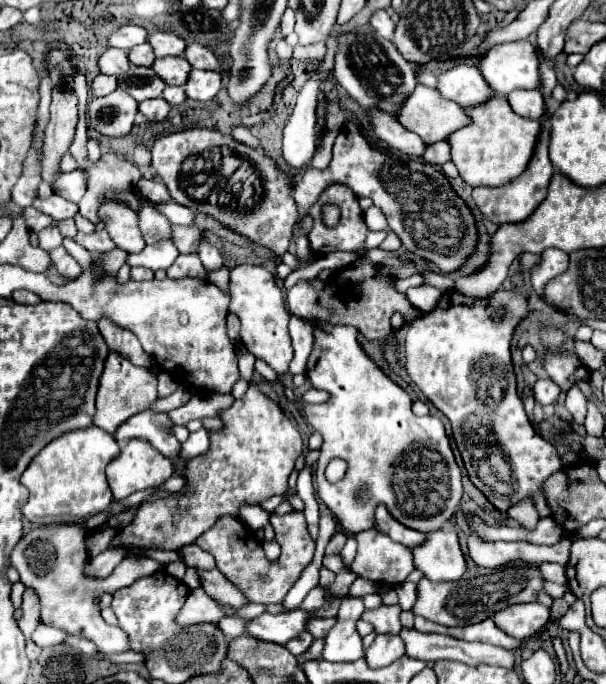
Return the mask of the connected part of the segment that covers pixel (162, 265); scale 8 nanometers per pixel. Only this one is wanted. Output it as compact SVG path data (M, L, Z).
M162 241L162 243L146 245L146 249L142 253L128 255L126 257L126 265L130 265L130 267L142 265L142 267L148 267L152 271L168 269L176 261L176 253L178 253L178 249L172 243Z

